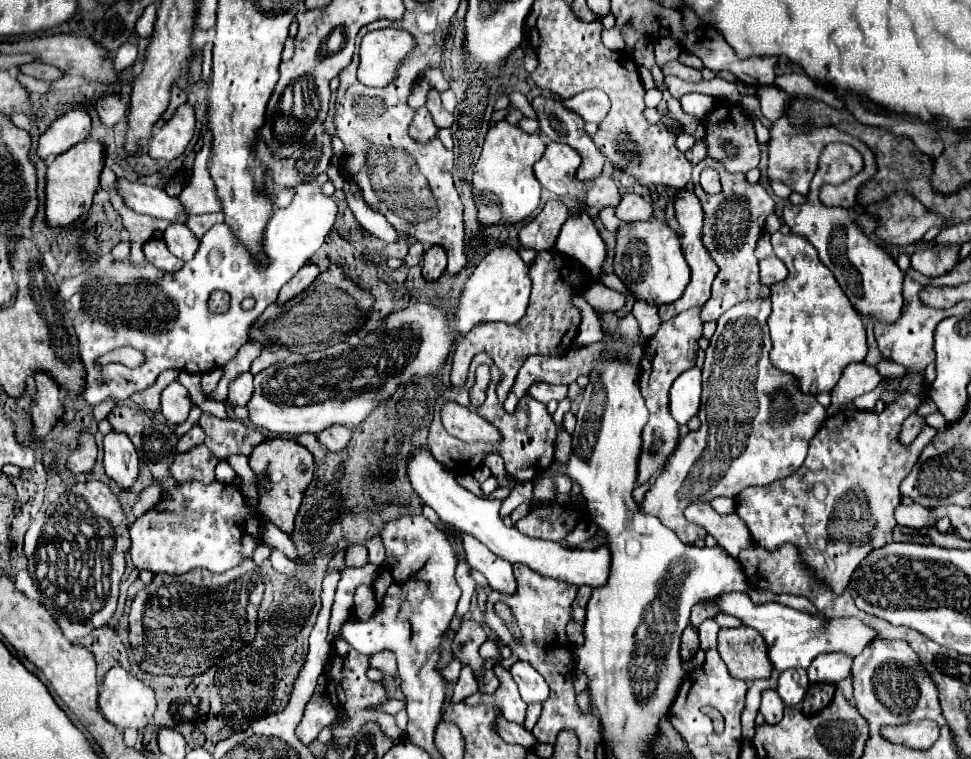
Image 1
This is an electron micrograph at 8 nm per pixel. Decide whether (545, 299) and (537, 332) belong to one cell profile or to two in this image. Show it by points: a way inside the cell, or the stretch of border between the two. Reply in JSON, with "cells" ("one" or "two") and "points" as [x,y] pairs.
{"cells":"one","points":[[546,312]]}

